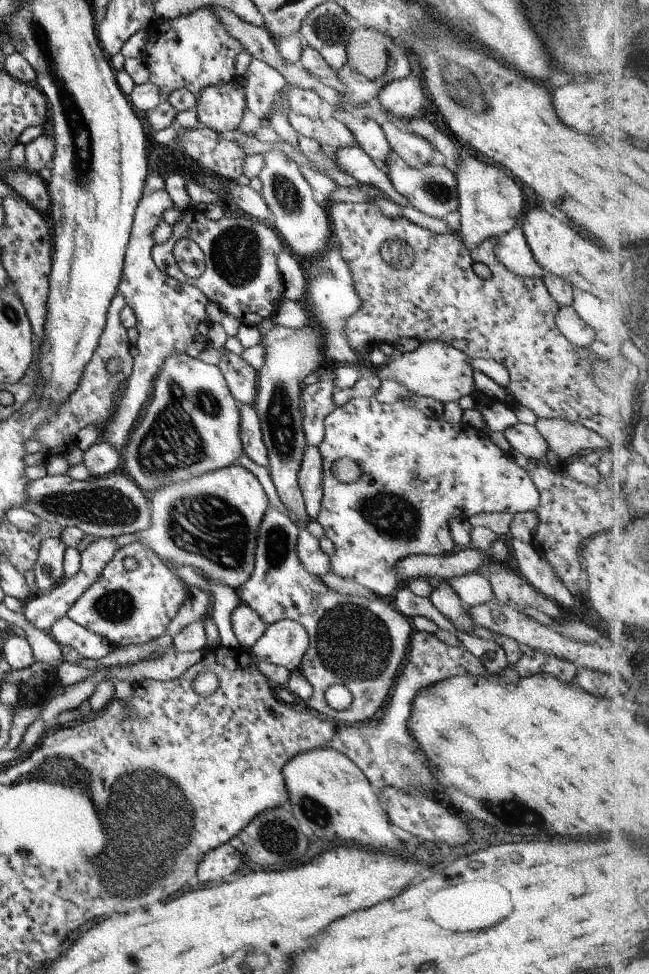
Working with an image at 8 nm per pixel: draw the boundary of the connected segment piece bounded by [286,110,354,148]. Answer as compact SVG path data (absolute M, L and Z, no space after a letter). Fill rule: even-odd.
M291 110L286 113L291 128L307 138L315 140L321 147L324 145L336 148L353 146L353 135L347 127L333 117L326 121L309 119L306 116L296 115Z

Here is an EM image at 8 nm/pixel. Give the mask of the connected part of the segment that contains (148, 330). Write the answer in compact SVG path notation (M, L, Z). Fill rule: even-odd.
M167 190L147 192L132 209L134 216L130 227L128 244L125 248L121 275L118 281L118 294L135 316L137 330L136 353L133 356L133 368L124 392L115 404L115 412L101 432L101 440L111 444L115 450L122 451L134 424L152 392L153 380L159 374L163 360L167 356L192 354L194 357L202 352L208 344L210 322L205 313L206 297L192 285L179 282L164 274L155 264L151 255L154 242L151 232L162 222L163 212L173 208Z

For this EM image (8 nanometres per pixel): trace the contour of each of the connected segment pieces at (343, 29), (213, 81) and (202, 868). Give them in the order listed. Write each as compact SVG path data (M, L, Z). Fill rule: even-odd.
M334 1L315 6L301 22L299 30L301 39L323 58L334 73L347 62L346 43L352 32L349 19L350 17L340 8L338 1Z
M208 5L173 20L155 20L147 28L147 42L142 58L149 70L149 83L159 88L162 100L173 90L185 88L197 96L207 86L237 83L233 62L242 51L241 44L227 34L227 29L213 16Z
M225 842L201 858L195 872L197 880L201 884L207 882L221 884L229 878L231 870L239 868L239 862L241 862L240 853L229 842Z

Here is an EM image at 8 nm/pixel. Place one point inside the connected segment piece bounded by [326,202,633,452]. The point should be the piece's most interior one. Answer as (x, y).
(411, 283)

